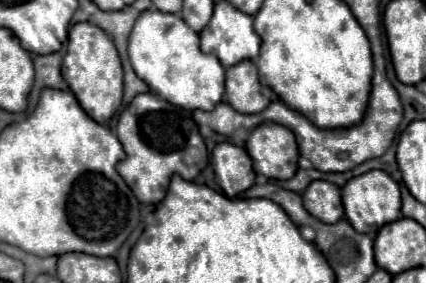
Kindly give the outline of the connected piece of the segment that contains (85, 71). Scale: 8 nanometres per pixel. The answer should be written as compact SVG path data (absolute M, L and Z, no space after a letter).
M75 23L69 31L67 55L61 67L63 79L69 83L73 95L85 109L85 113L105 125L121 107L123 101L123 67L113 39L93 23Z

